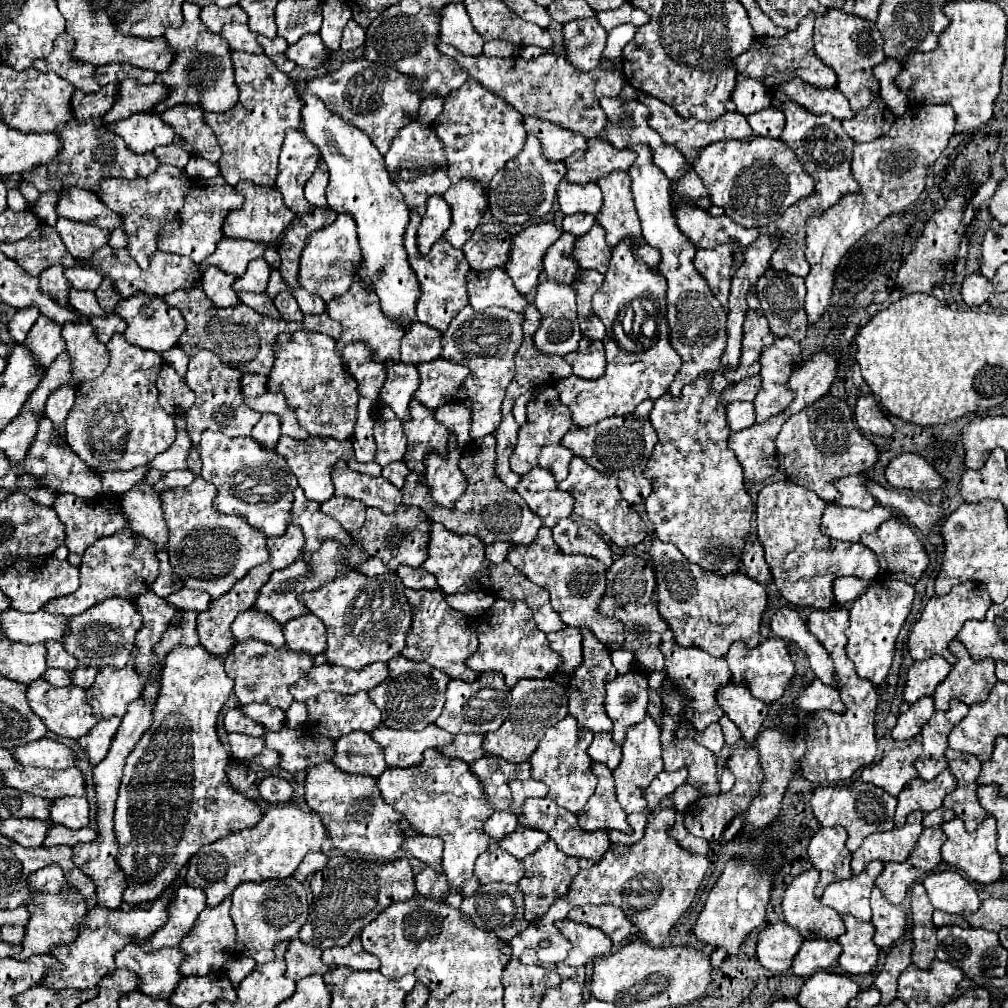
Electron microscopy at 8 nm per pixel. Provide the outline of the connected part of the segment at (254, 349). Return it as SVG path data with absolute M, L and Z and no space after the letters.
M196 285L194 289L188 291L174 291L170 295L164 297L164 303L168 303L170 307L180 309L182 317L186 319L188 331L180 337L178 347L192 357L194 355L194 347L196 349L210 349L212 353L216 353L222 361L238 361L236 369L240 369L242 373L260 373L260 375L268 375L274 363L274 351L272 345L276 341L276 335L282 331L290 331L296 325L300 325L300 329L306 331L320 331L326 333L334 339L340 337L340 323L332 321L330 315L322 313L322 315L306 315L304 327L302 323L284 323L282 319L272 319L266 315L260 315L256 311L252 311L250 307L244 307L244 303L230 307L230 309L218 309L212 307L212 301L204 295L204 291L200 289L200 285Z

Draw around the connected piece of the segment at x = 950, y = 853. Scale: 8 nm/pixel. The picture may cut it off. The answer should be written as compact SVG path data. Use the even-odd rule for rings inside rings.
M954 817L952 821L942 825L942 831L946 833L946 843L942 845L942 859L948 865L954 865L958 869L962 869L972 881L976 883L994 883L1000 879L1002 875L1002 857L996 851L996 839L998 839L998 831L996 831L996 819L988 817L976 833L968 833L964 829L964 821L960 821L958 817Z

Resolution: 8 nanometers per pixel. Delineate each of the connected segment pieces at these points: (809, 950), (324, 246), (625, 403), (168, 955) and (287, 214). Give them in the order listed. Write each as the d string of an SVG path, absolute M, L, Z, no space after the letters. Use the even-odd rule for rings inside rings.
M806 939L794 957L792 973L798 977L812 977L816 971L830 969L840 957L840 943L832 939Z
M340 213L332 225L324 227L320 231L314 231L308 237L308 243L306 243L306 247L302 251L302 259L300 259L298 281L302 283L304 289L320 295L324 301L332 301L334 297L346 293L350 283L358 279L360 263L362 263L362 253L358 247L356 223L350 215Z
M624 239L612 249L612 261L604 275L604 285L594 295L592 307L606 325L606 371L596 381L570 375L554 385L560 401L570 407L572 421L578 427L594 425L606 417L632 413L636 405L646 399L656 401L668 391L682 365L680 355L670 343L670 327L666 321L666 279L636 257L632 239Z
M138 943L126 945L116 953L116 967L130 969L140 977L140 991L156 999L170 999L172 991L180 983L180 963L184 953L180 949L144 951Z
M240 181L236 185L236 191L246 197L244 205L236 211L232 211L226 221L224 221L224 235L234 237L234 239L250 239L250 241L260 241L266 243L268 247L278 245L278 237L284 233L284 229L290 225L294 219L292 211L284 205L284 199L276 187L260 187L250 181Z

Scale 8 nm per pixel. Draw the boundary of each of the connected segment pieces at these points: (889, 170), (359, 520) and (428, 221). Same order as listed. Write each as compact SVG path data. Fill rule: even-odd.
M920 105L916 109L910 109L902 117L896 119L892 129L882 135L880 139L872 143L856 143L854 147L854 159L852 159L852 175L860 183L860 193L856 195L844 195L834 207L824 211L820 217L812 217L806 227L806 259L810 261L810 273L806 277L806 303L804 311L808 317L808 325L816 325L818 319L824 315L824 311L830 307L830 297L832 297L832 287L836 279L836 267L840 265L840 259L846 255L846 251L868 231L878 227L878 223L902 209L906 209L912 201L918 199L918 195L926 187L926 171L928 167L934 165L934 161L940 157L944 147L948 145L950 137L954 135L954 123L956 115L952 107L948 105Z
M330 497L326 503L320 505L320 511L330 515L332 519L336 519L348 533L356 535L356 531L360 531L360 527L364 525L364 513L366 513L366 505L350 499L350 497Z
M432 195L428 199L428 209L418 227L418 249L422 253L428 253L428 249L446 233L450 223L452 223L452 213L448 203L442 197Z

